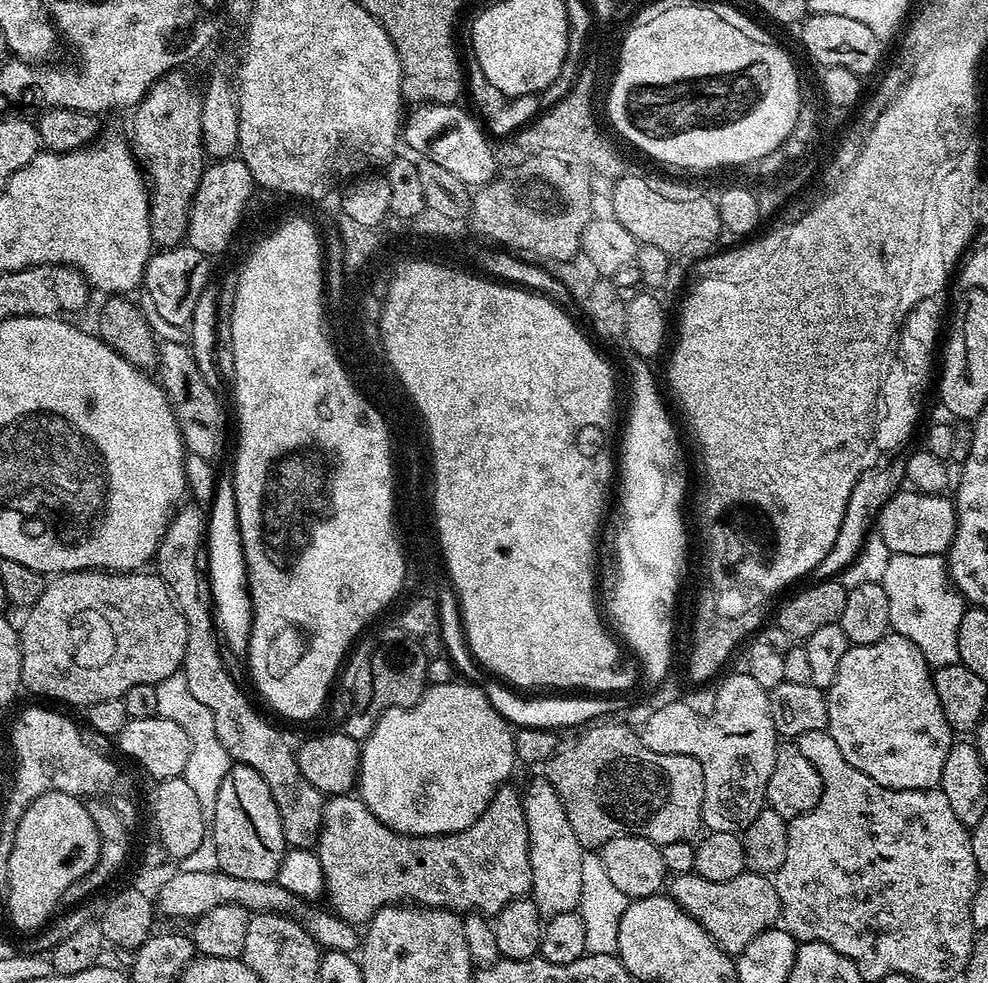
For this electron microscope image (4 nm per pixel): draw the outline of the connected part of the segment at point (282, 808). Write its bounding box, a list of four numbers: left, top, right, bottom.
[154,503,325,849]

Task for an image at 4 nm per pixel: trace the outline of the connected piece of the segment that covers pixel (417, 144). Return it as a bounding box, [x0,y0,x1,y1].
[402,104,498,186]

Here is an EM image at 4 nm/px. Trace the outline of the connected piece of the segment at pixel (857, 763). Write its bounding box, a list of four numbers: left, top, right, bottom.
[826,634,954,788]

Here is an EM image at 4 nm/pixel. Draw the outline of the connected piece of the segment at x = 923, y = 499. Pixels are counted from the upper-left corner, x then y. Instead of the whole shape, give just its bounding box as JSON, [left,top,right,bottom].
[878,490,956,556]

